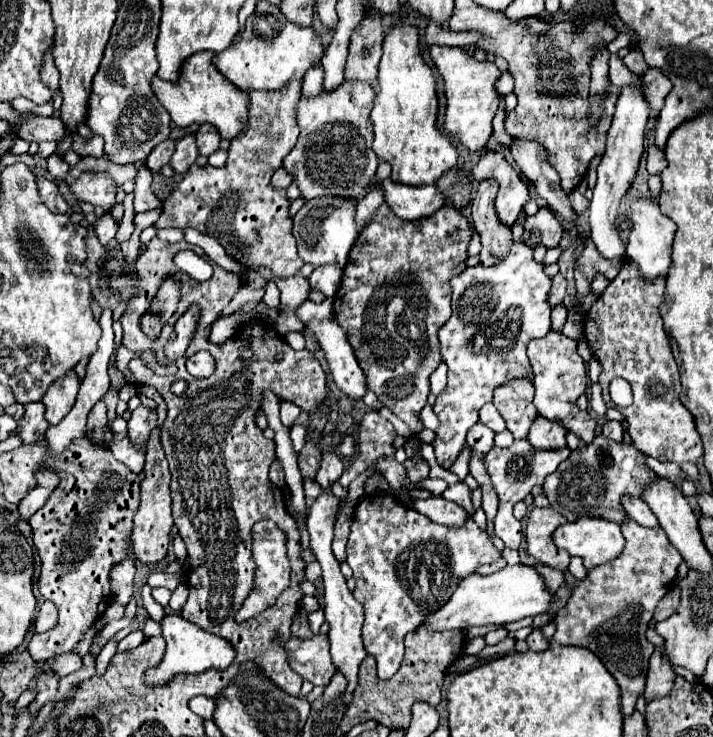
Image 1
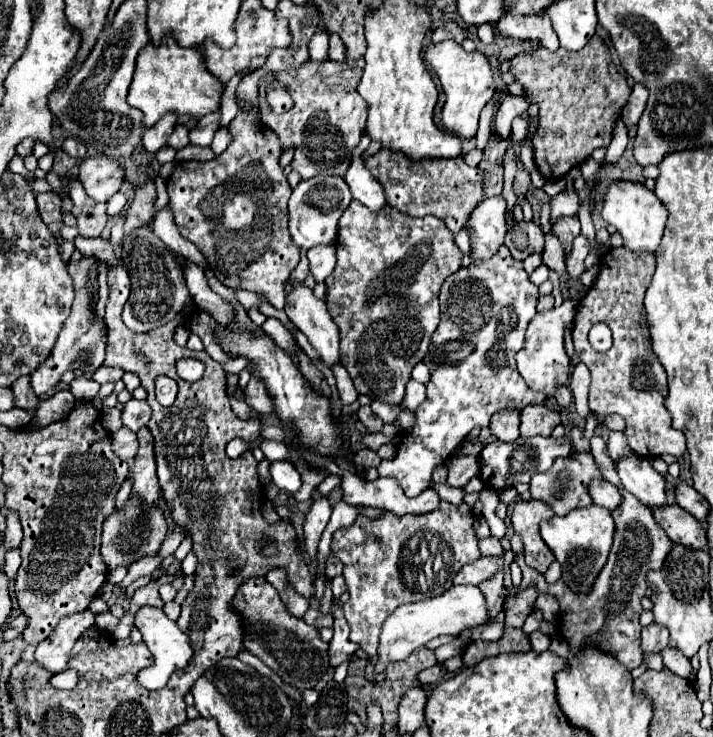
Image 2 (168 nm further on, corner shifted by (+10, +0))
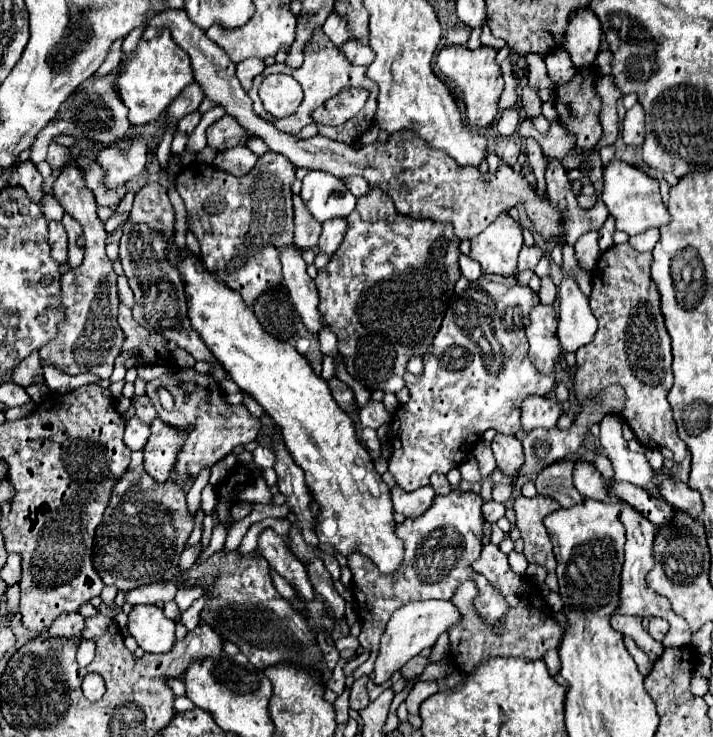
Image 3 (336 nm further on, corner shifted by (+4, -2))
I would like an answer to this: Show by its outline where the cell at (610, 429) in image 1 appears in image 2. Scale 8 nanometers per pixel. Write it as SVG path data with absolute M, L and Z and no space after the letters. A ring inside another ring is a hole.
M601 436L591 438L591 454L601 470L601 476L621 490L621 506L611 512L613 520L617 524L615 542L613 542L611 556L607 560L603 572L599 574L599 578L593 584L593 590L589 594L575 594L561 580L555 584L547 584L543 574L537 574L537 570L533 570L531 566L525 564L523 556L515 554L515 562L519 564L519 568L523 572L523 582L521 582L523 590L531 582L535 582L539 594L553 594L559 600L559 604L561 604L561 612L559 612L561 634L567 638L567 642L571 646L571 654L583 646L583 640L587 636L591 636L601 646L605 646L607 652L613 650L613 654L617 656L617 660L623 666L633 670L635 666L639 666L643 662L643 650L641 650L641 642L639 642L639 634L641 634L639 616L643 612L641 598L645 596L645 590L647 590L645 574L649 570L659 570L663 566L665 556L669 554L673 542L667 538L667 534L655 522L651 510L647 506L641 506L641 502L637 502L637 498L633 498L633 494L623 490L621 480L615 472L615 464L607 454L607 444Z

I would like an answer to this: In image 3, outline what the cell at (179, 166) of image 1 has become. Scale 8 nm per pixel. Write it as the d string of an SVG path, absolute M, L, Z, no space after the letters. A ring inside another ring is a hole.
M197 110L191 112L191 114L187 114L187 116L179 122L177 132L181 132L181 134L191 134L191 132L195 130L195 126L199 124L199 120L201 120L201 114L199 114Z

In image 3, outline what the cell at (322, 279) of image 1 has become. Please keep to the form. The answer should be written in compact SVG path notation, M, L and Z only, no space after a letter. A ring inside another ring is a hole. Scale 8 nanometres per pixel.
M329 220L329 224L323 224L323 232L321 232L319 244L317 244L321 254L333 256L337 252L339 244L343 240L343 234L345 234L345 226L347 226L345 220Z

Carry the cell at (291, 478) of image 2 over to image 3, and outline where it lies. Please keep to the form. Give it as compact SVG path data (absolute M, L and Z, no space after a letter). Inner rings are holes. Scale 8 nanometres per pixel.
M257 446L253 450L253 460L255 464L259 464L261 468L273 468L275 466L275 454L271 452L271 448L267 446Z

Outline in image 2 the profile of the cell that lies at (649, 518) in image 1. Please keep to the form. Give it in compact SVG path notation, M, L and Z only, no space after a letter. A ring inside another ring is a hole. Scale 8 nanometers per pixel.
M597 478L597 480L589 482L589 496L593 498L593 504L603 506L607 510L615 510L621 502L619 490L603 478Z

